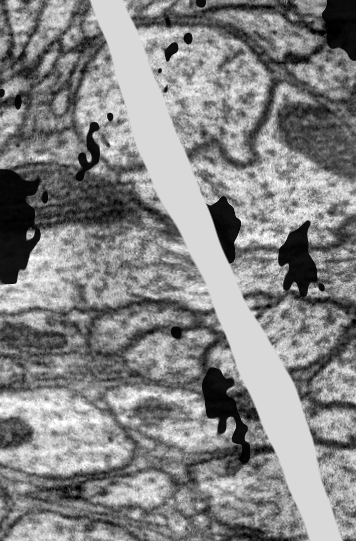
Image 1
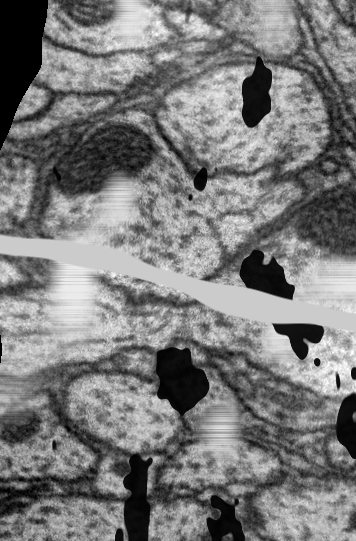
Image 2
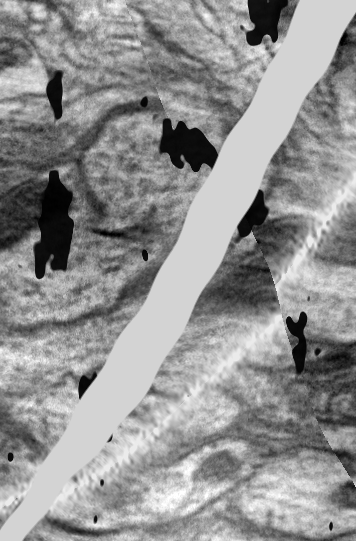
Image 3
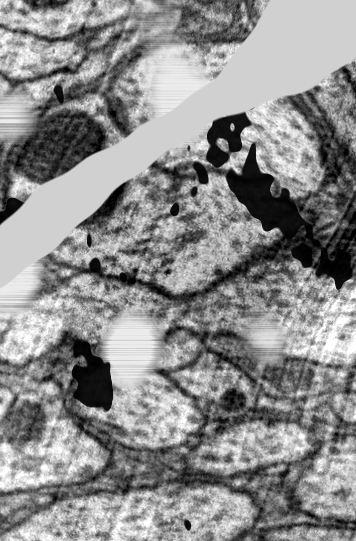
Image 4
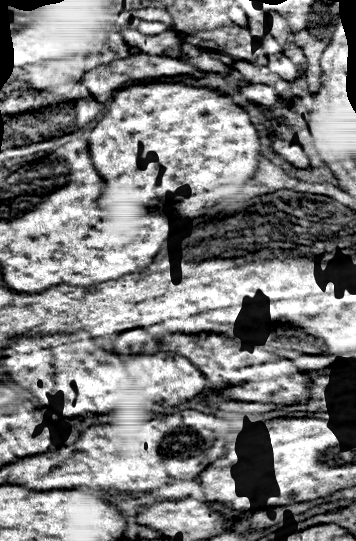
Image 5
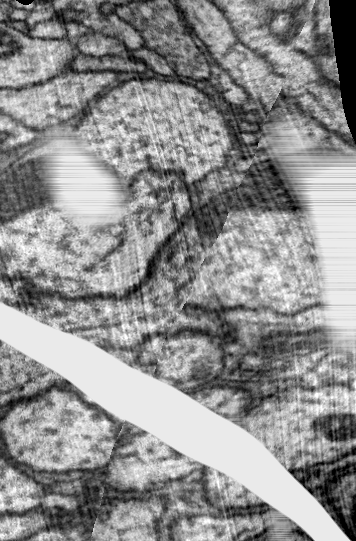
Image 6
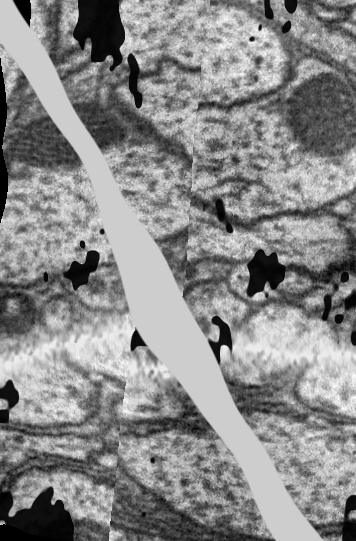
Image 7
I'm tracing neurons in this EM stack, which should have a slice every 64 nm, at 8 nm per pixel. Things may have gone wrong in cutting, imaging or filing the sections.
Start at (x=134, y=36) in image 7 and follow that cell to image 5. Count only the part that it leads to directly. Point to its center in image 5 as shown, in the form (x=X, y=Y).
(x=188, y=148)

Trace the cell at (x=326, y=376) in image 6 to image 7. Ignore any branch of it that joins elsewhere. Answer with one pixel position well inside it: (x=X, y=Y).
(x=57, y=314)

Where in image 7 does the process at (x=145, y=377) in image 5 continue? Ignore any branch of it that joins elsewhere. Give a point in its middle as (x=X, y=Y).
(x=211, y=309)

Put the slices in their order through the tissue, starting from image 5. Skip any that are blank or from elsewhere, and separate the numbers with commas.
5, 3, 1, 6, 2, 4, 7

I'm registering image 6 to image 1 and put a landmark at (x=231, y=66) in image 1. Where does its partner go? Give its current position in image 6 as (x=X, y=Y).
(x=113, y=119)

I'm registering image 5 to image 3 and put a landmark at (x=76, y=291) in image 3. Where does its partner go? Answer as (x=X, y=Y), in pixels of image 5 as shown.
(x=99, y=258)

